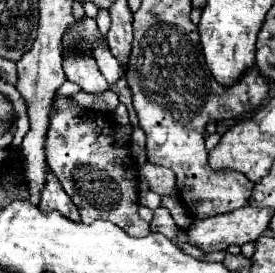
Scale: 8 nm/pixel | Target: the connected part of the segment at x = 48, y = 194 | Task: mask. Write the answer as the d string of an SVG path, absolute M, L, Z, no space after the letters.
M48 170L48 180L46 180L46 186L42 190L42 200L40 200L40 208L42 212L60 212L62 216L66 216L68 220L74 220L78 222L80 220L80 214L78 214L78 208L72 204L72 200L68 198L68 194L62 190L62 186L58 184L58 180L54 178L52 170Z

